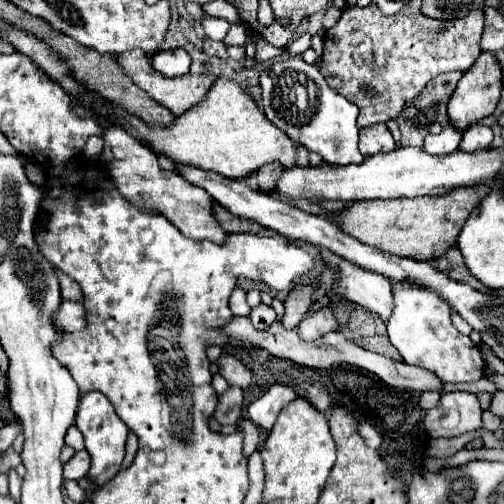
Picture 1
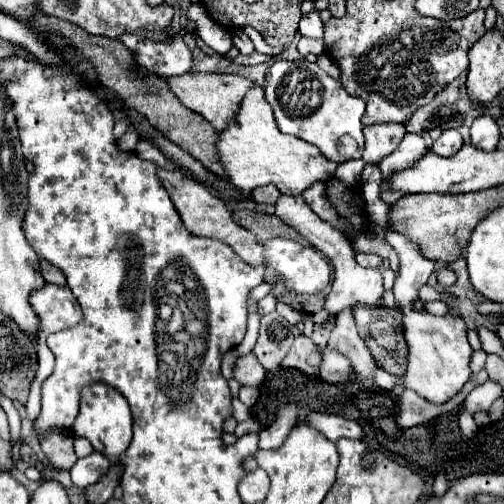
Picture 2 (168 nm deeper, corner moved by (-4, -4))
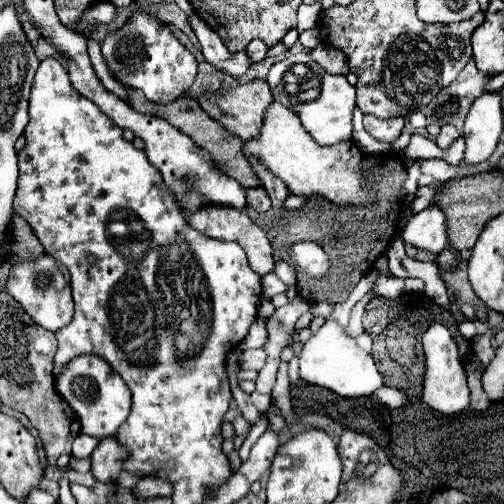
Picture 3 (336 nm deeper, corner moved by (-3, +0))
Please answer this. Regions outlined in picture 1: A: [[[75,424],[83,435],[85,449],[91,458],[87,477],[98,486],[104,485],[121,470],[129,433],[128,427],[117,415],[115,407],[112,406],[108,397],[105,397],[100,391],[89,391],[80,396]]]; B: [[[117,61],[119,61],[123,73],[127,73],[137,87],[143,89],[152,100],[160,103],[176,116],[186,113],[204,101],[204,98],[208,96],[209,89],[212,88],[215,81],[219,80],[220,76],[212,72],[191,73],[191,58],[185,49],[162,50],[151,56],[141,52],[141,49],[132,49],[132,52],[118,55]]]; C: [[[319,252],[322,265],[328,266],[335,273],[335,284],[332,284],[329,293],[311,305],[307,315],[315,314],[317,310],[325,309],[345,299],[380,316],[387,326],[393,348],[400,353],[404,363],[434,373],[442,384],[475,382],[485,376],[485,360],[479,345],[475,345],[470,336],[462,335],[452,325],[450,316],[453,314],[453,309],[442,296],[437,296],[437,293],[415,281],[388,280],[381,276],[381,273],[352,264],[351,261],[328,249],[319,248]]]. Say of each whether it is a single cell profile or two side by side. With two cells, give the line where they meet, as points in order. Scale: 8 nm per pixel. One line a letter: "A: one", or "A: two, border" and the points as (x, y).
A: one
B: two, border (149, 56), (151, 65), (165, 76), (181, 76), (189, 72)
C: two, border (390, 280), (393, 307), (386, 322)

